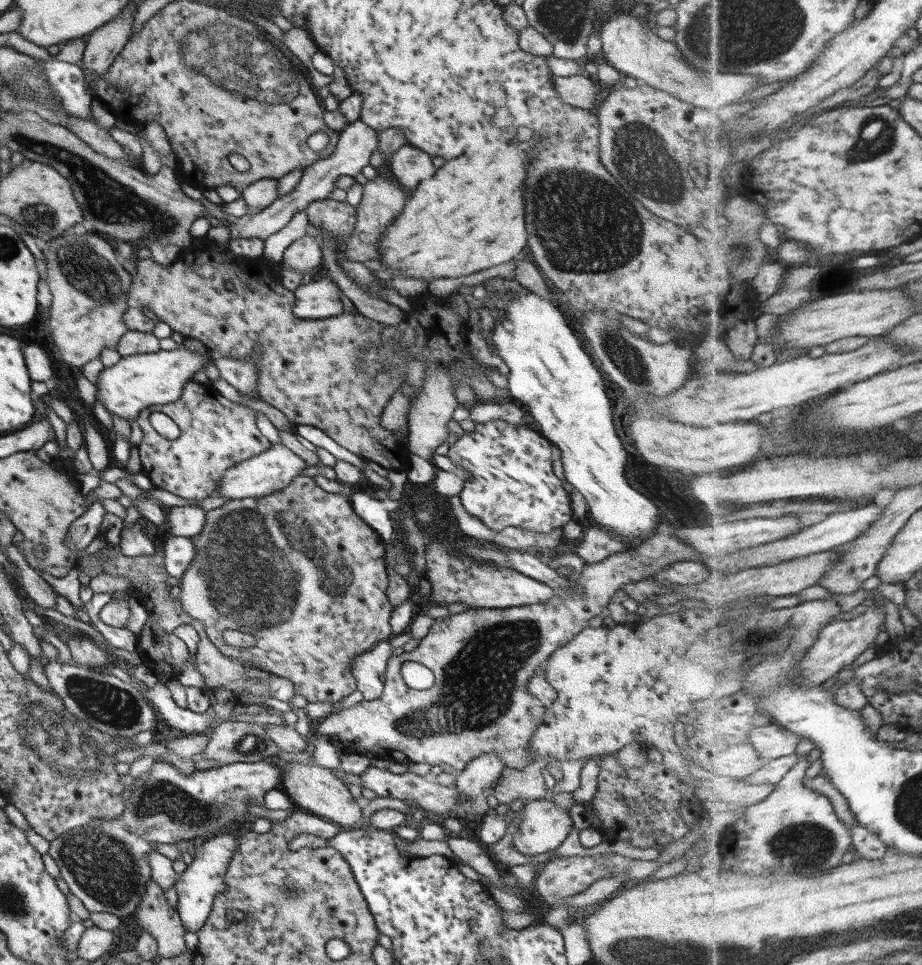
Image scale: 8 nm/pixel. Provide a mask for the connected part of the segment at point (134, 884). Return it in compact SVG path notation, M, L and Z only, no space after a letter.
M277 760L259 762L236 762L222 765L207 771L195 770L192 774L183 774L168 762L154 762L143 786L135 787L130 800L125 803L124 812L117 818L105 818L102 827L85 827L69 830L50 841L49 854L60 869L60 876L66 881L71 893L81 899L90 913L114 913L118 918L132 915L145 886L152 881L151 870L147 863L147 854L156 851L150 842L176 844L180 840L202 836L204 839L220 834L222 830L234 829L241 833L252 830L252 822L258 818L248 811L249 802L264 807L263 796L266 791L280 787L283 774Z

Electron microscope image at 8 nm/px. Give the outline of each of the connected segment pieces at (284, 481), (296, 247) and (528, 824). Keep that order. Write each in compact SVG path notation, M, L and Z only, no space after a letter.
M271 443L271 447L268 450L248 460L243 460L236 466L231 466L226 470L220 483L216 485L216 491L213 494L220 498L226 498L227 501L262 498L288 487L306 468L307 462L282 443Z
M305 234L294 241L284 251L281 265L299 270L302 273L313 273L319 270L323 263L323 252L318 239Z
M544 798L524 802L522 820L512 834L513 846L530 858L542 852L554 851L572 832L569 810Z

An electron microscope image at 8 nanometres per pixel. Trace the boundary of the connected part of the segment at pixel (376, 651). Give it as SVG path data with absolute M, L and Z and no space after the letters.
M388 639L376 643L369 651L351 660L351 671L364 701L376 700L382 696L385 682L380 680L380 674L385 674L392 650Z

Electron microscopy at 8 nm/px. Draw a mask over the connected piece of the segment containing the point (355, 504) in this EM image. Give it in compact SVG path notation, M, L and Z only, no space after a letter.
M362 492L352 495L351 502L354 513L385 541L390 541L393 533L390 514L399 509L398 502L376 500Z

